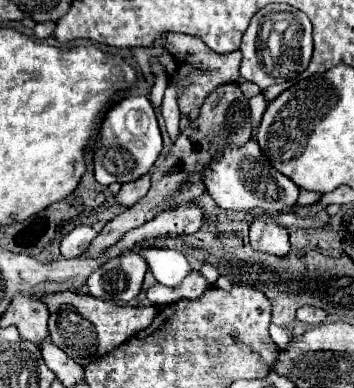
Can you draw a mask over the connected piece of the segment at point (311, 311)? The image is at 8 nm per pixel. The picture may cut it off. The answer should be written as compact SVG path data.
M302 306L302 308L298 308L296 318L306 324L322 324L326 320L326 312L316 306Z

